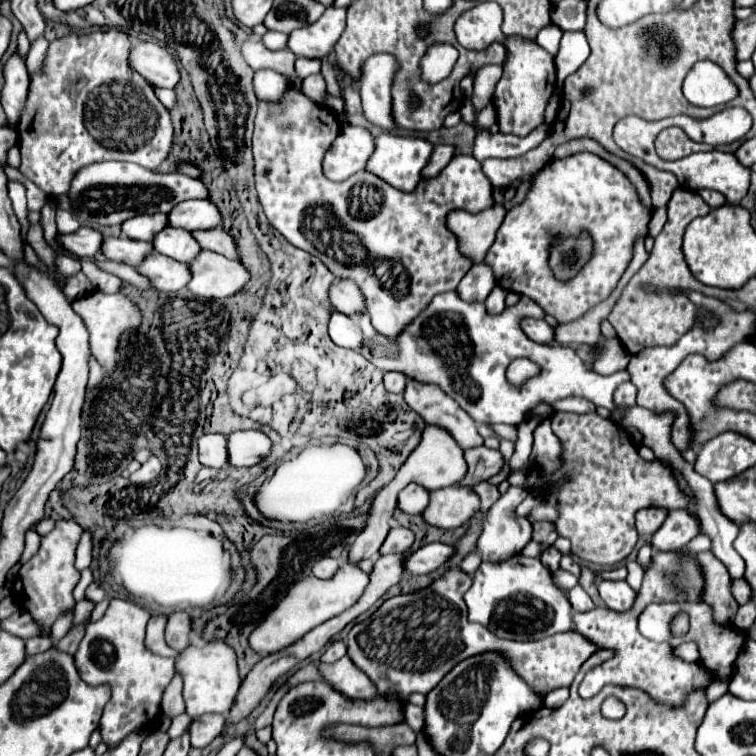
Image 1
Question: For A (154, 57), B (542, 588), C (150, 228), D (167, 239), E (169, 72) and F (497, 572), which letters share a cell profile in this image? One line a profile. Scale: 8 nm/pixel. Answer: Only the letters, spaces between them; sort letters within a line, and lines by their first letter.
A E
B F
C
D

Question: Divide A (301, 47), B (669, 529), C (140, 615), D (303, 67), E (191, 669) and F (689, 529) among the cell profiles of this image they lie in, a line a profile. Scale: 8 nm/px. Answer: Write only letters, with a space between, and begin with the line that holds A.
A
B F
C
D
E

